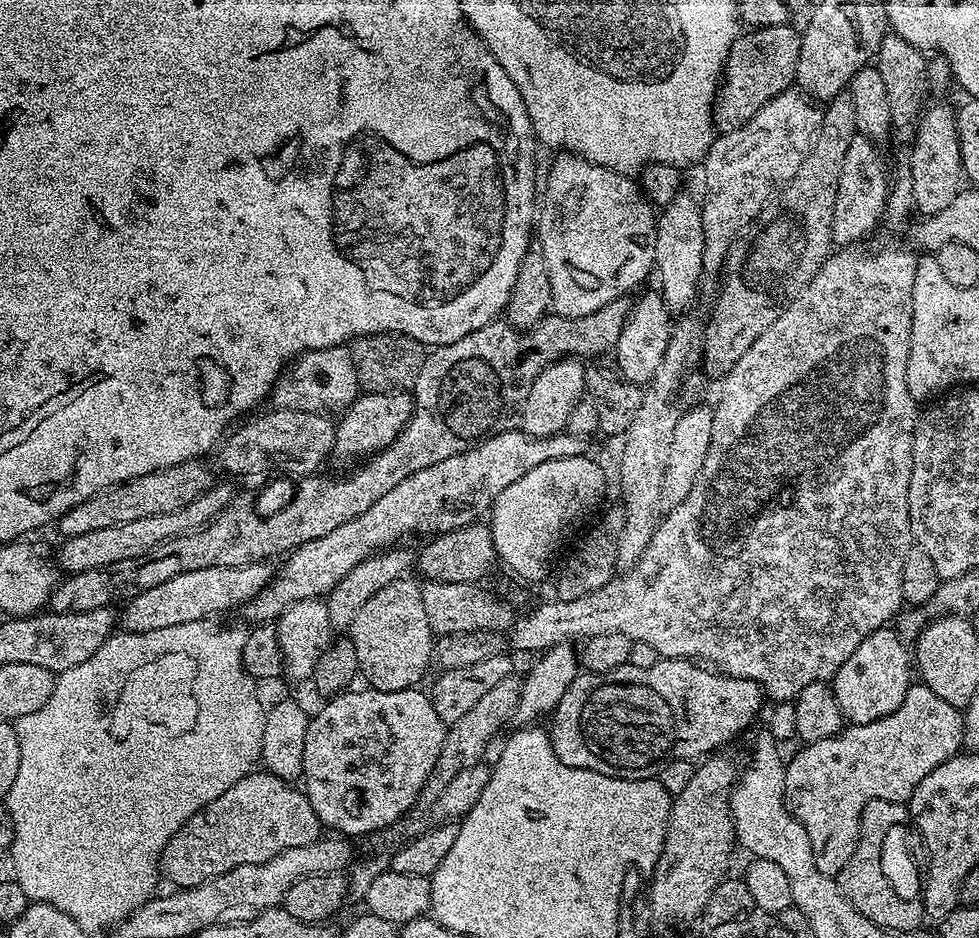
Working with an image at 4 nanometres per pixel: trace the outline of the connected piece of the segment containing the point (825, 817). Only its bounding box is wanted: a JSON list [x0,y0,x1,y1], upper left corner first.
[784,682,963,878]

